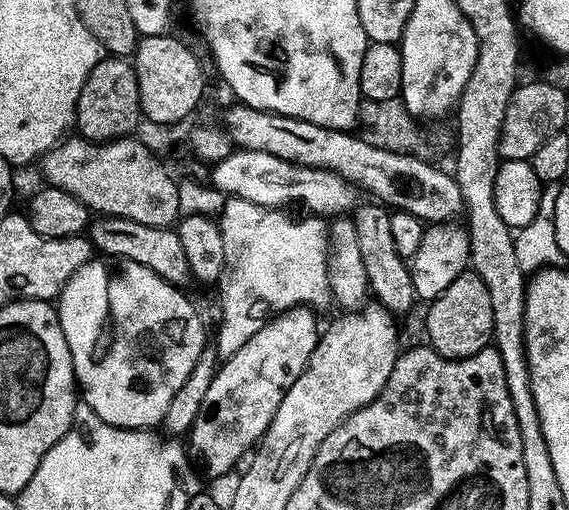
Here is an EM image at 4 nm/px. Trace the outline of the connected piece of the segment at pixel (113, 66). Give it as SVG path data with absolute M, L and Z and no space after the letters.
M113 55L103 56L101 61L92 67L88 79L84 79L84 87L80 91L78 106L74 112L76 129L87 141L112 141L116 137L128 137L135 132L138 121L143 120L142 104L140 103L140 87L136 83L136 71L133 64L125 57Z

